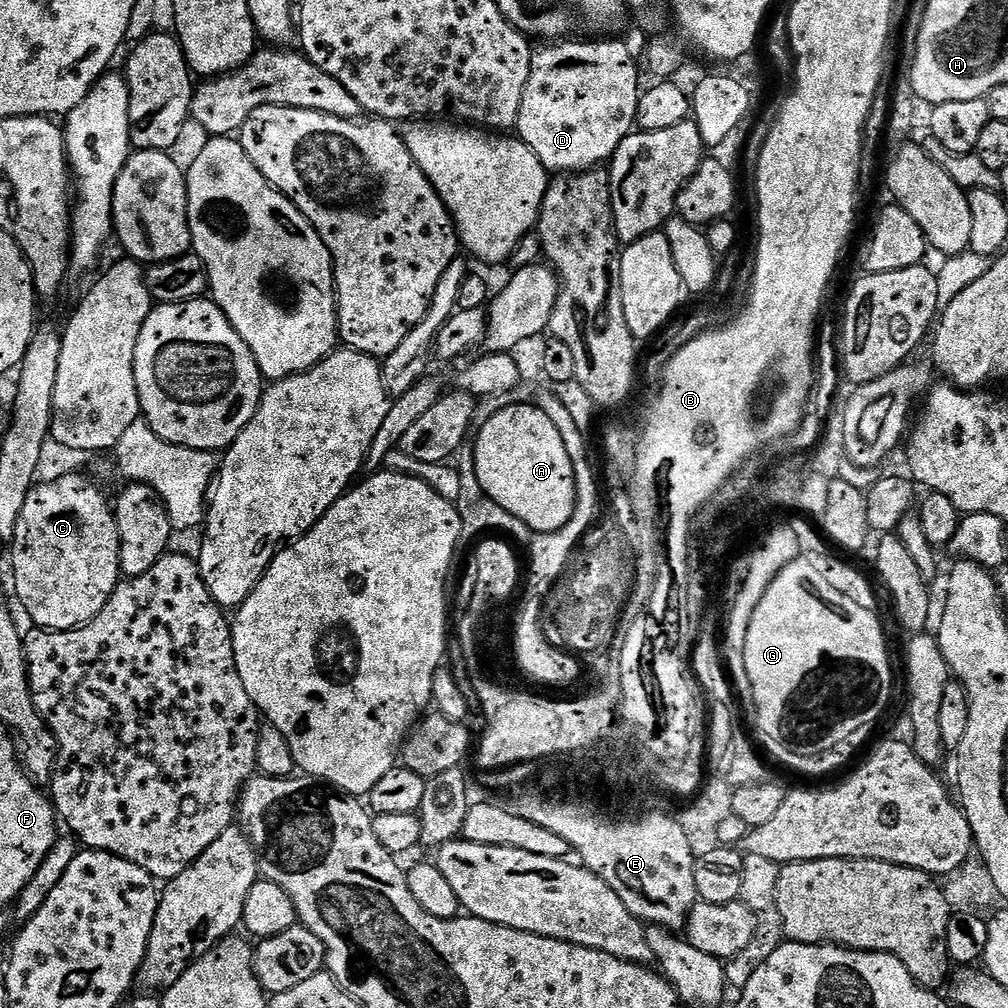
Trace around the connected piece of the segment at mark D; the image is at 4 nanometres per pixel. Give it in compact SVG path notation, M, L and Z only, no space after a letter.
M564 38L559 42L548 42L543 46L545 48L537 47L532 53L532 65L530 66L530 78L526 82L526 90L522 94L522 106L518 106L518 118L516 119L516 127L514 129L515 135L520 141L522 141L526 146L530 146L530 150L534 150L534 154L538 154L538 162L542 162L542 166L547 168L549 173L552 174L567 174L570 172L587 172L590 168L599 168L601 166L607 165L613 154L618 150L620 143L624 141L627 136L632 135L634 129L636 128L636 115L638 114L638 102L640 101L640 94L642 91L642 83L640 84L640 68L636 65L636 60L632 57L632 52L623 44L620 40L608 40L612 38Z

